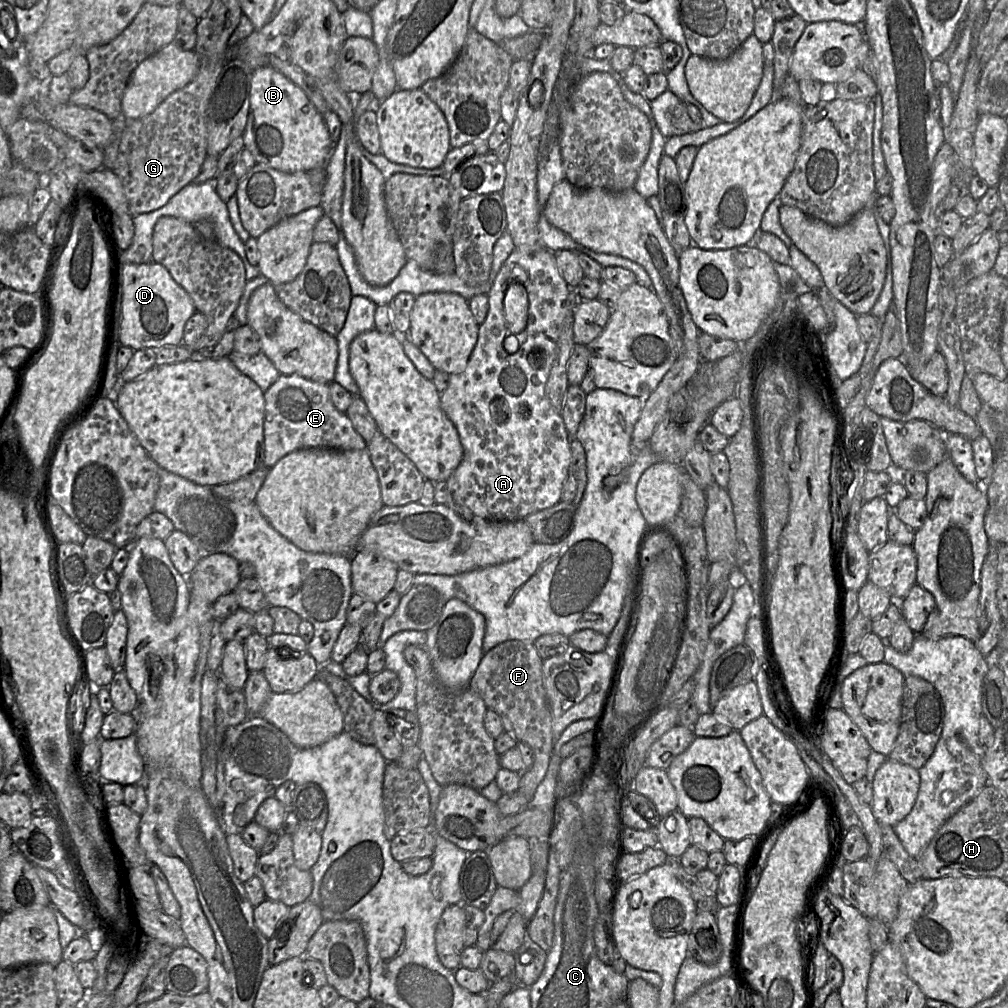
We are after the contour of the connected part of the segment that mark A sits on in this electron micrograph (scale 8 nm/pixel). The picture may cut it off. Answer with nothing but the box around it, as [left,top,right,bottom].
[440,248,586,521]

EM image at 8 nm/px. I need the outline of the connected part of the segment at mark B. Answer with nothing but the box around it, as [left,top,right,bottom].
[243,66,334,173]

